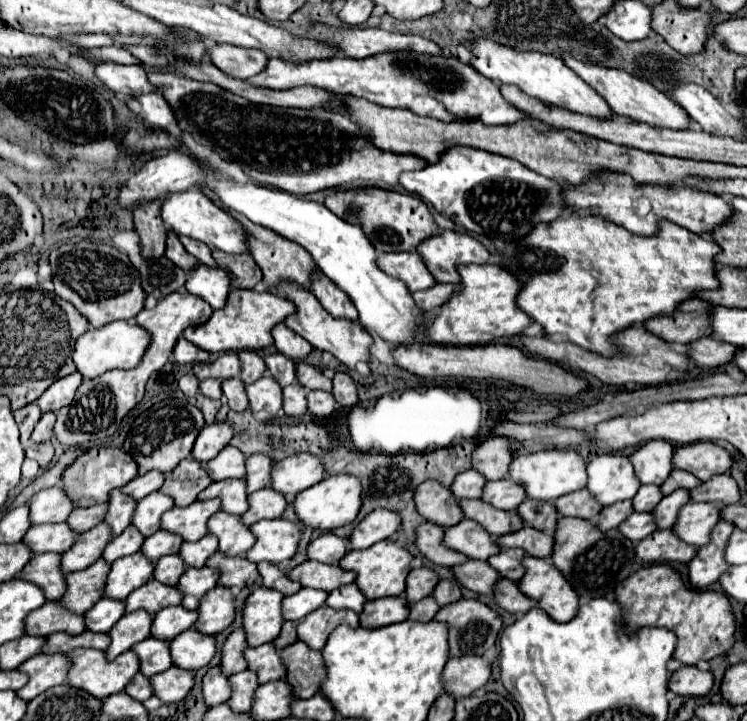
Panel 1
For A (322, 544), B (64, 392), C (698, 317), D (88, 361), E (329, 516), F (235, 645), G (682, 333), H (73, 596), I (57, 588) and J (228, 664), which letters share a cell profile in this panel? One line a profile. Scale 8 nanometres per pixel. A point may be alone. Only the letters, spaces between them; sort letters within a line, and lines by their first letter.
A
B
C G
D
E
F J
H
I

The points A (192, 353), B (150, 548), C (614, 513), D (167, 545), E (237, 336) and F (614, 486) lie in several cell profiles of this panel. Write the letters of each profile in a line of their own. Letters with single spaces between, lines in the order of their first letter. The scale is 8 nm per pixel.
A
B D
C
E
F

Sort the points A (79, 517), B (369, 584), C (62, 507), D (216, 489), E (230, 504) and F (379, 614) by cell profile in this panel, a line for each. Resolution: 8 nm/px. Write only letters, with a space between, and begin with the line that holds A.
A
B
C
D E
F

